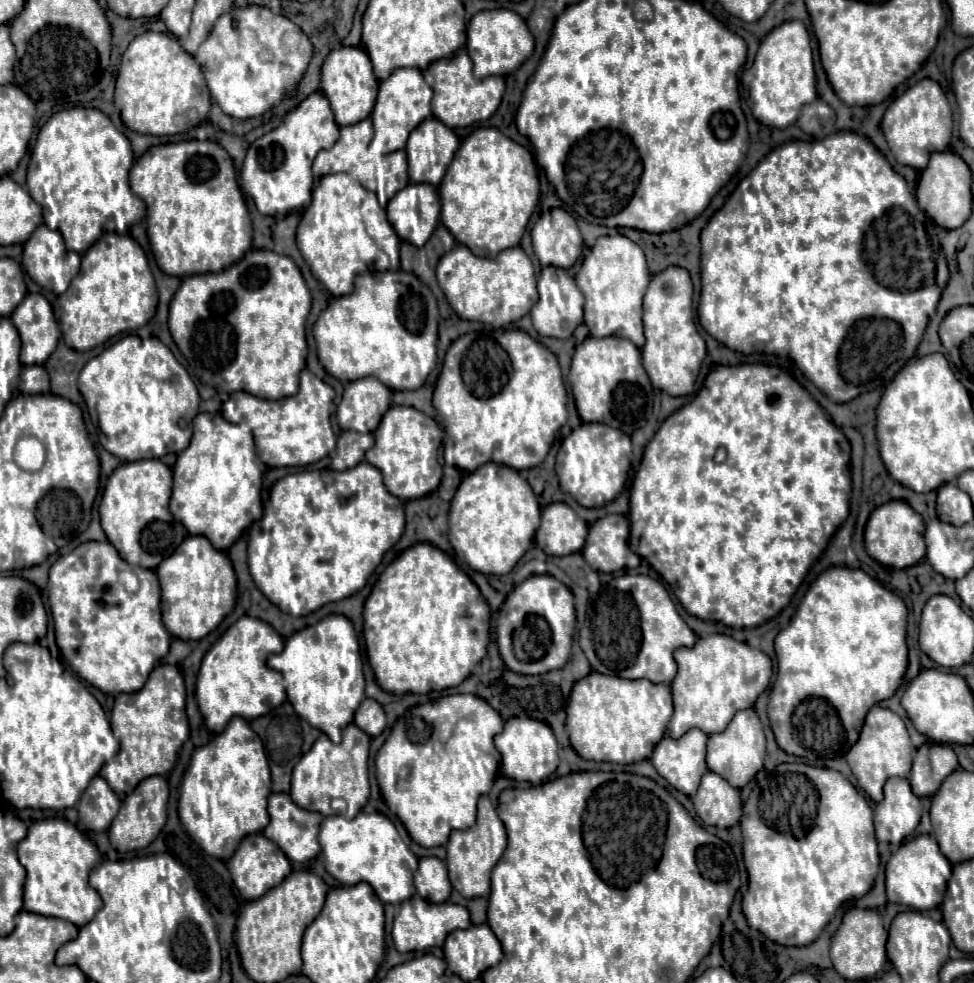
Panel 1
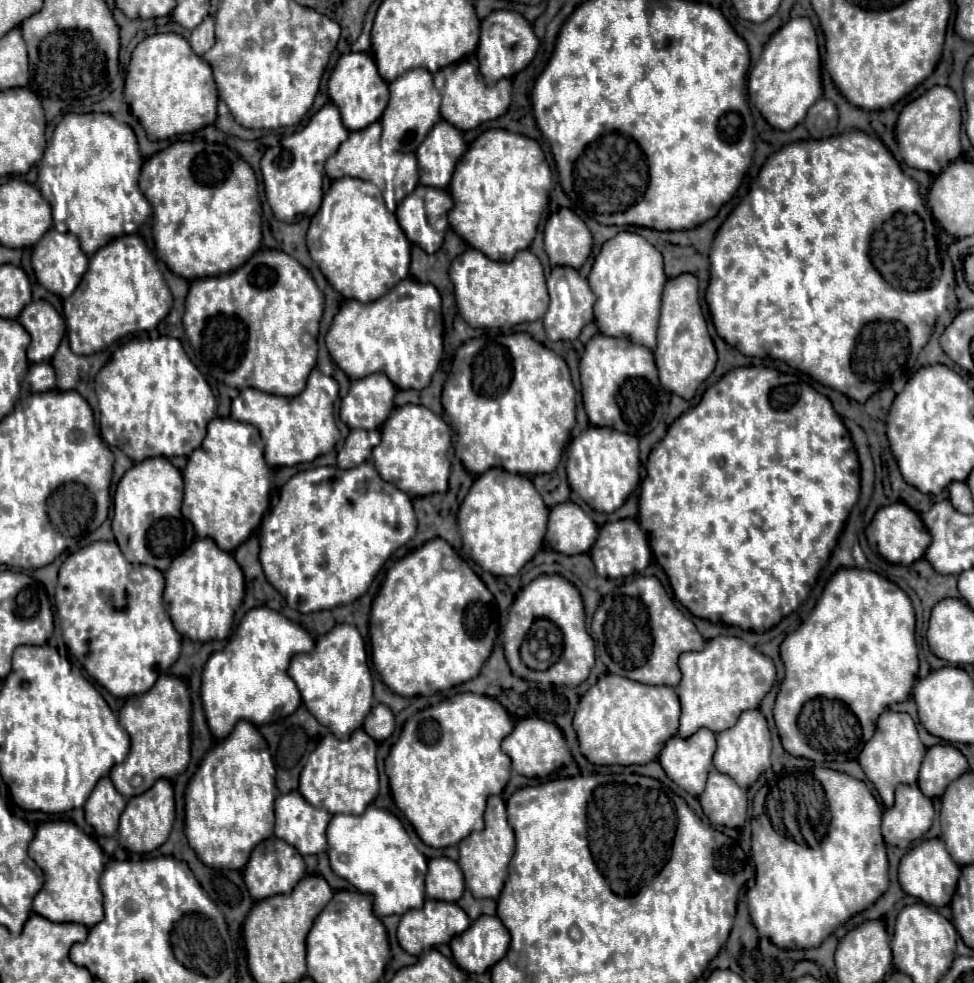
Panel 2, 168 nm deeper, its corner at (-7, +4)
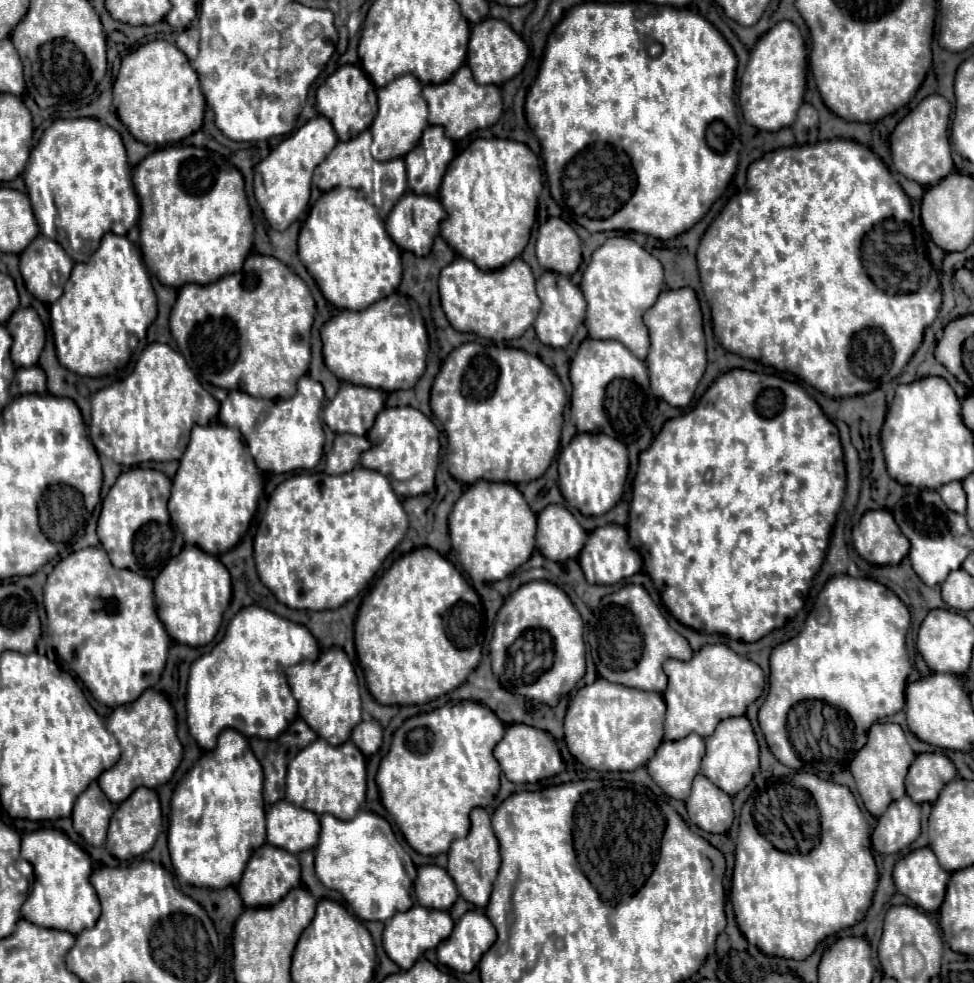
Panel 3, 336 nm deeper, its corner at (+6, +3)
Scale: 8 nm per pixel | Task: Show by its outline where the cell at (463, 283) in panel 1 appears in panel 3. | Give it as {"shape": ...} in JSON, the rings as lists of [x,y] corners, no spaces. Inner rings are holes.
{"shape":[[[456,257],[448,267],[444,267],[440,271],[438,289],[440,289],[442,309],[444,309],[450,325],[456,331],[474,333],[478,337],[492,339],[492,341],[512,341],[512,339],[518,339],[534,323],[534,319],[538,317],[538,311],[540,311],[540,299],[536,295],[532,269],[520,257],[514,259],[512,263],[508,263],[506,267],[496,269],[496,271],[482,271],[474,263],[470,263],[468,259]]]}

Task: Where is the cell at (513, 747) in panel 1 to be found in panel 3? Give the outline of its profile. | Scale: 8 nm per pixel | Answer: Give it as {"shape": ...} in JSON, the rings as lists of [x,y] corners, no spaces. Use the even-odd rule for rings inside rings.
{"shape":[[[520,723],[510,725],[506,729],[506,735],[502,737],[502,741],[494,749],[494,757],[500,763],[504,775],[512,783],[538,783],[542,779],[558,775],[564,767],[554,737],[546,731],[540,731],[530,725],[520,725]]]}

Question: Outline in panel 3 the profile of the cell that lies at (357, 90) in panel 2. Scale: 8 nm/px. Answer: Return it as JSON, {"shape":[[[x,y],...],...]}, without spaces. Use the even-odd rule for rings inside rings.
{"shape":[[[344,65],[326,79],[316,91],[316,109],[320,115],[330,119],[340,141],[350,141],[366,131],[376,115],[376,87],[358,65]]]}

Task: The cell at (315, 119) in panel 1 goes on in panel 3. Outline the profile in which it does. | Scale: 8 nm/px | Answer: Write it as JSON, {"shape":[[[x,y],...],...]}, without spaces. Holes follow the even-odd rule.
{"shape":[[[318,115],[308,123],[304,123],[290,137],[286,137],[262,163],[256,165],[254,193],[272,229],[286,231],[308,209],[312,173],[316,165],[322,163],[322,159],[326,159],[326,155],[336,147],[336,143],[338,143],[338,137],[330,121]]]}

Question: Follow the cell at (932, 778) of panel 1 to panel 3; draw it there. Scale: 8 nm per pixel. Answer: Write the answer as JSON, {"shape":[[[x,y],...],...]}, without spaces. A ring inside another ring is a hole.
{"shape":[[[920,753],[906,775],[906,795],[914,803],[934,803],[946,783],[956,777],[954,763],[942,753]]]}

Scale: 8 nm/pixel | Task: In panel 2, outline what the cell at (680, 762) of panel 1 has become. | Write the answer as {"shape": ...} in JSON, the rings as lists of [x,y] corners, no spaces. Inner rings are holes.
{"shape":[[[697,730],[691,738],[671,736],[659,754],[659,762],[679,788],[699,796],[705,790],[713,752],[715,734],[711,730]]]}

